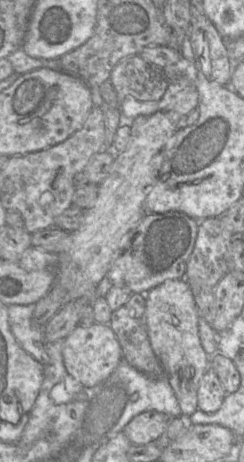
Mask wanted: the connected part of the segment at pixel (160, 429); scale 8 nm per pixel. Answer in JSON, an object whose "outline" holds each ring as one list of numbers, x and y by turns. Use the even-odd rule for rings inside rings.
{"outline":[[146,411,133,417,123,433,131,445,142,446,164,437,172,417,157,411]]}

